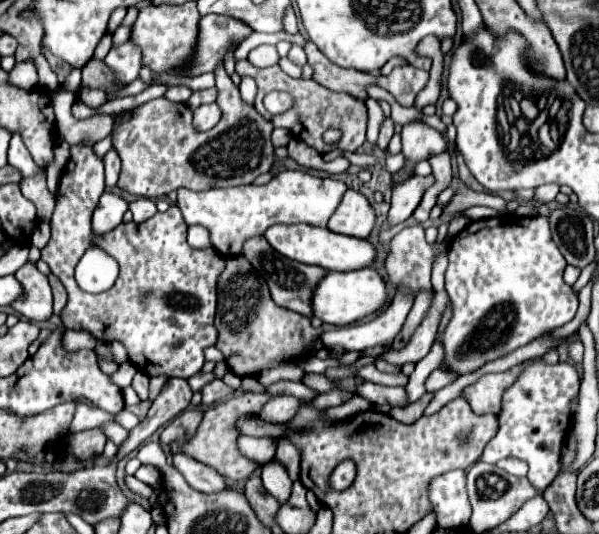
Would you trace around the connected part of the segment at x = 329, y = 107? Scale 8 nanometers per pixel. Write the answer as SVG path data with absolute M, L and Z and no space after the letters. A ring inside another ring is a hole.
M237 61L235 71L241 77L253 77L257 81L259 93L257 93L257 101L255 101L255 109L273 123L273 127L283 127L287 129L295 139L305 141L307 145L311 145L313 149L317 149L321 155L327 153L329 149L333 149L333 145L327 145L323 141L323 133L327 129L339 129L343 133L343 137L339 139L339 143L335 147L345 149L345 151L355 151L357 147L363 145L365 141L365 127L367 127L367 107L361 105L361 101L353 101L353 97L347 97L347 93L333 93L321 85L317 85L313 79L293 79L287 73L281 71L279 65L273 65L269 69L257 69L253 65L249 65L249 61ZM269 91L285 91L293 97L293 105L291 109L287 109L281 115L269 115L263 107L263 97Z

